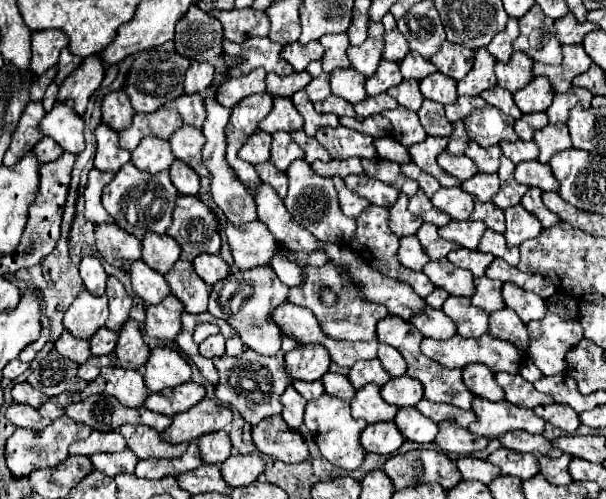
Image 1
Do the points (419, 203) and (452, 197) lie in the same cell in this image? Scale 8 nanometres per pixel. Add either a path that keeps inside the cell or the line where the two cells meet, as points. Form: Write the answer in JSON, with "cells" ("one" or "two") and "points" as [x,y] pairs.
{"cells":"two","points":[[431,199],[432,204],[438,210],[444,212],[444,214],[448,214],[451,220]]}

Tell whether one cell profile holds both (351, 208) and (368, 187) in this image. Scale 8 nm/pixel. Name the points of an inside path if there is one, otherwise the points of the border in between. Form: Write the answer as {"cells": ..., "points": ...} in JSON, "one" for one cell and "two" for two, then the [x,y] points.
{"cells":"two","points":[[344,179],[345,185],[352,192],[356,192],[356,194],[363,196],[366,200],[368,200],[368,202],[371,205]]}

